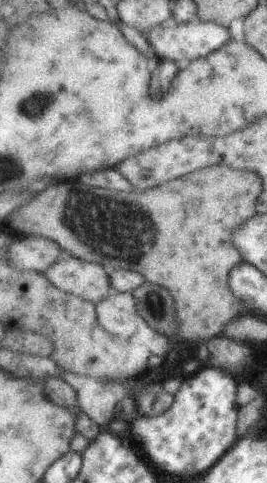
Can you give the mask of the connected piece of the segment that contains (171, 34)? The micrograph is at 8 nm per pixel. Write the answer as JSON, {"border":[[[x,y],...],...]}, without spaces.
{"border":[[[196,20],[191,23],[183,23],[173,26],[157,26],[150,33],[150,43],[154,56],[162,60],[189,61],[208,58],[209,55],[221,51],[221,47],[227,47],[233,43],[233,37],[228,26],[223,23],[203,22]]]}

